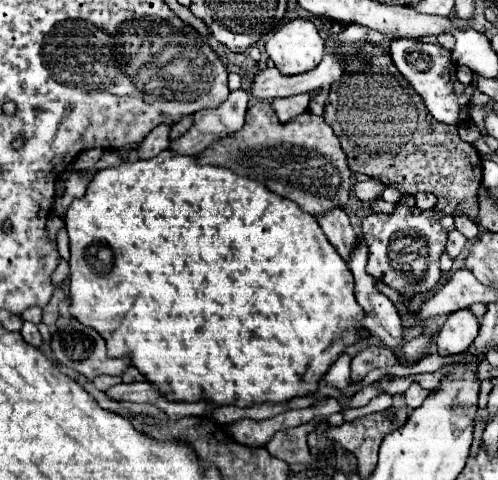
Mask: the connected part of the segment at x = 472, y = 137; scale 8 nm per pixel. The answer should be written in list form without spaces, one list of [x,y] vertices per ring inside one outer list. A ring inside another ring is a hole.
[[[470,123],[466,125],[460,125],[458,132],[460,138],[462,138],[464,142],[468,142],[469,144],[473,144],[482,136],[479,129],[475,125]]]

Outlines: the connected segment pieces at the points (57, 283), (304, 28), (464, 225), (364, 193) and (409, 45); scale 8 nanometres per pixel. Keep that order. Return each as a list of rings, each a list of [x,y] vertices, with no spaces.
[[[61,259],[58,267],[52,275],[52,282],[55,287],[60,287],[69,276],[69,264],[64,259]]]
[[[294,18],[266,40],[266,54],[282,74],[312,70],[324,56],[324,40],[310,20]]]
[[[456,216],[456,228],[468,238],[468,240],[474,240],[478,236],[478,224],[468,220],[466,216]]]
[[[368,178],[368,180],[358,182],[358,184],[354,186],[354,194],[358,196],[358,199],[369,199],[369,202],[380,198],[382,192],[384,192],[384,184],[380,184],[380,182],[374,180],[374,178]]]
[[[396,40],[390,46],[390,56],[398,72],[426,100],[426,108],[436,120],[444,124],[462,124],[470,118],[468,104],[472,88],[460,84],[460,104],[458,104],[458,78],[456,78],[456,66],[450,60],[450,50],[446,50],[440,44],[428,44],[422,40]]]

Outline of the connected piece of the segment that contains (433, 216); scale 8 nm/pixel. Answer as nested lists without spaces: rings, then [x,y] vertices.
[[[396,206],[394,214],[366,216],[362,222],[362,234],[370,250],[366,266],[368,274],[386,282],[390,288],[408,294],[410,298],[430,290],[442,276],[438,260],[446,246],[446,230],[438,224],[440,216],[442,214],[436,210],[422,212],[416,208],[416,212],[410,212],[404,206]]]

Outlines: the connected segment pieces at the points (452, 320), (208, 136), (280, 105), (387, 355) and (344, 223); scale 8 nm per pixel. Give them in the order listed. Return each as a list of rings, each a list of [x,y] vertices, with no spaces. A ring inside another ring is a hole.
[[[456,310],[448,316],[446,324],[436,336],[436,346],[440,356],[460,354],[470,348],[478,336],[478,322],[470,310]]]
[[[234,90],[230,92],[228,100],[216,108],[198,110],[194,114],[192,128],[180,136],[176,142],[170,144],[172,150],[180,154],[200,154],[212,142],[240,130],[244,126],[244,116],[248,110],[250,92],[248,90]]]
[[[304,92],[304,94],[290,96],[290,98],[274,98],[272,108],[276,110],[278,118],[284,122],[284,120],[290,120],[296,114],[308,110],[308,102],[310,102],[310,92]]]
[[[372,344],[352,358],[352,380],[362,380],[374,368],[396,366],[396,354],[382,344]]]
[[[334,208],[328,214],[318,216],[318,224],[322,226],[328,242],[342,256],[342,260],[348,262],[348,256],[352,256],[352,248],[356,248],[356,244],[360,242],[348,214],[340,208]]]

